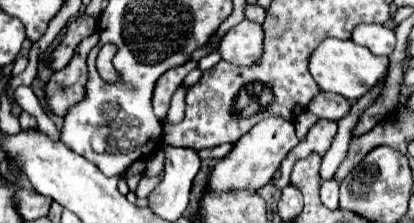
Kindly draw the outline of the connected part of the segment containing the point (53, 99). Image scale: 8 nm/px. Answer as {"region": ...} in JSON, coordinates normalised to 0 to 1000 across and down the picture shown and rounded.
{"region":[[[222,152],[222,161],[203,170],[193,188],[179,260],[169,269],[169,287],[155,314],[130,323],[126,350],[116,359],[111,430],[116,430],[116,466],[121,466],[130,511],[155,520],[174,466],[198,448],[203,377],[208,377],[208,350],[213,350],[208,251],[232,206],[232,188],[237,188],[237,152]]]}

